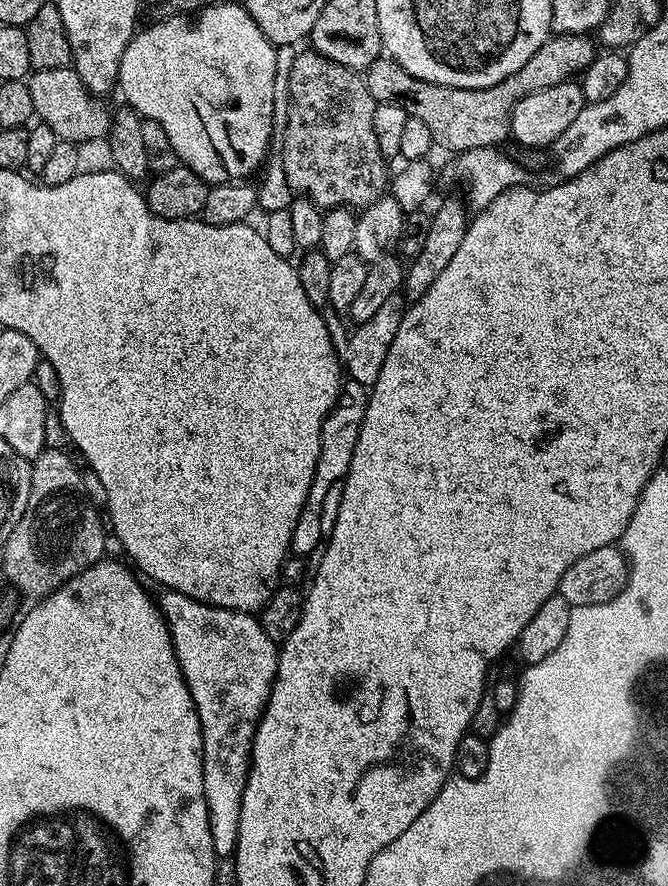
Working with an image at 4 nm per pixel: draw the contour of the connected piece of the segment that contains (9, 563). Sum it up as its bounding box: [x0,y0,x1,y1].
[2,447,105,602]

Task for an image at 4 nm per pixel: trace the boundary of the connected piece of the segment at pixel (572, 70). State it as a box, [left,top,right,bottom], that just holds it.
[366,34,598,154]

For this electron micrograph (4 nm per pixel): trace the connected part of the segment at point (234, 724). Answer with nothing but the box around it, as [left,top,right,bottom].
[158,590,278,858]

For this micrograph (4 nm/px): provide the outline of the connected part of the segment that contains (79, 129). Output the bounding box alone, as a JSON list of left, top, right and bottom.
[26,66,112,146]

